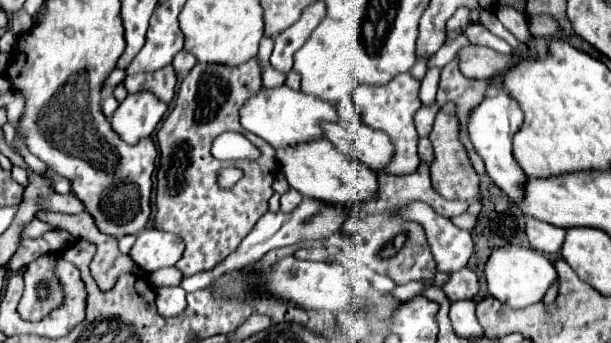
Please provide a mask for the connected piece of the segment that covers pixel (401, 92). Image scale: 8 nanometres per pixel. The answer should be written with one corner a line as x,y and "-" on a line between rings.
407,71
407,73
395,75
385,85
361,83
355,87
353,97
355,97
355,103
357,103
357,109
359,109
363,123
385,131
387,135
391,135
391,143
395,143
397,153
395,153
391,167
387,167
385,173
411,173
411,171
415,171
415,167
419,165
419,157
417,157
417,131
413,125
413,115
421,107
419,81

